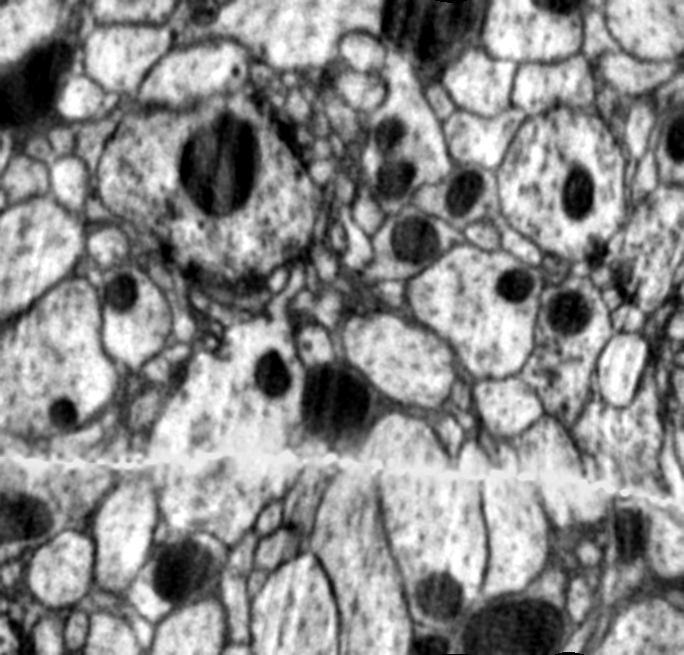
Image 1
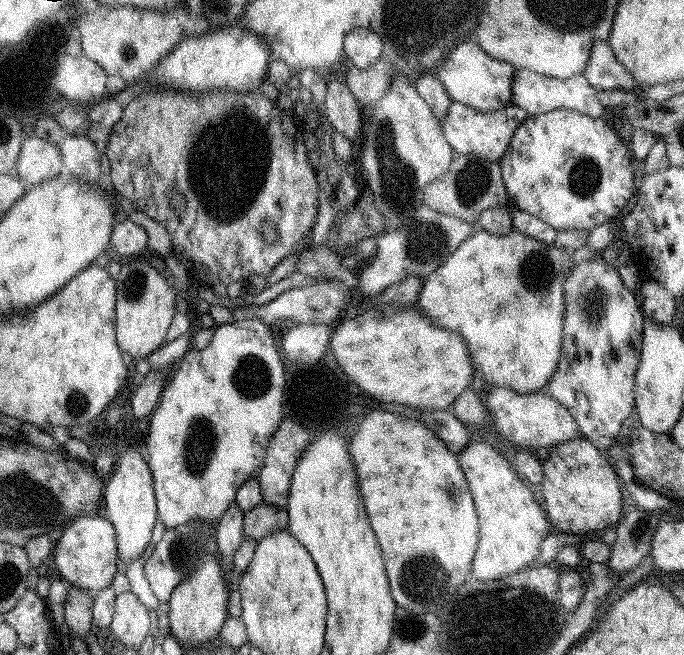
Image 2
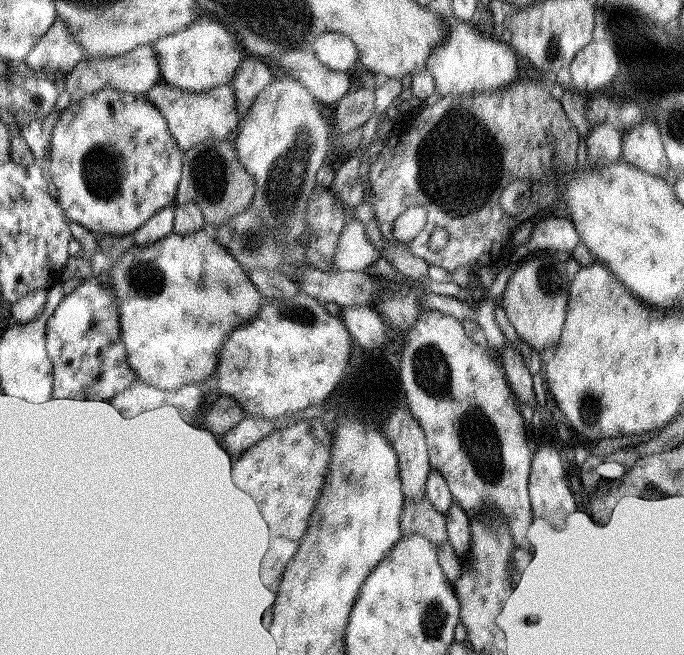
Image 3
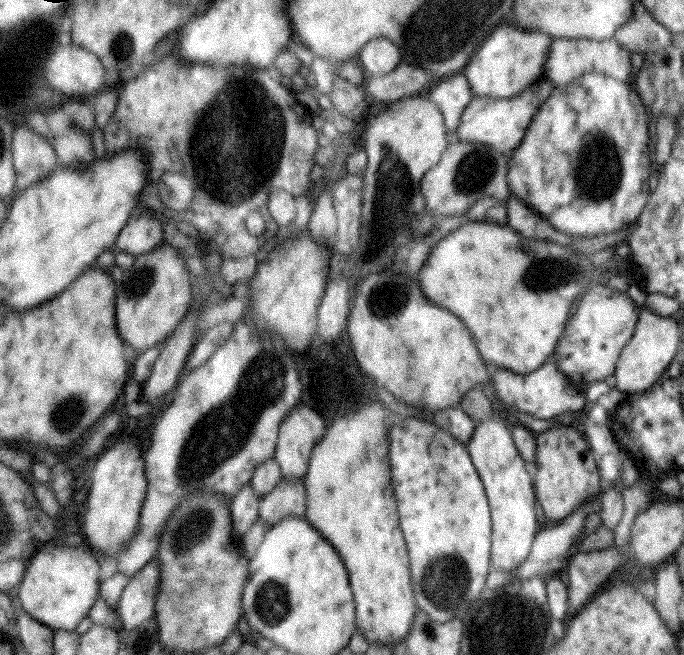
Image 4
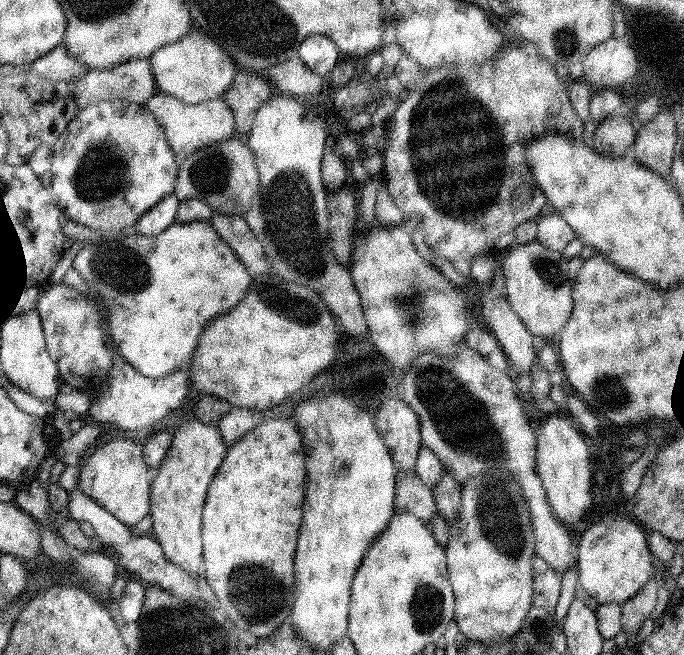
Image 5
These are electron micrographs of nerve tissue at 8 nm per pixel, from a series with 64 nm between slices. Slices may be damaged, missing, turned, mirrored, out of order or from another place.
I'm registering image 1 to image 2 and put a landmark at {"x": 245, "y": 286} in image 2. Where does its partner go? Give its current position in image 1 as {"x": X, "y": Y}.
{"x": 249, "y": 280}

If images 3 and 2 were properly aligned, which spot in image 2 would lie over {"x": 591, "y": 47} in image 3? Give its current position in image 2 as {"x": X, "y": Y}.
{"x": 78, "y": 55}

